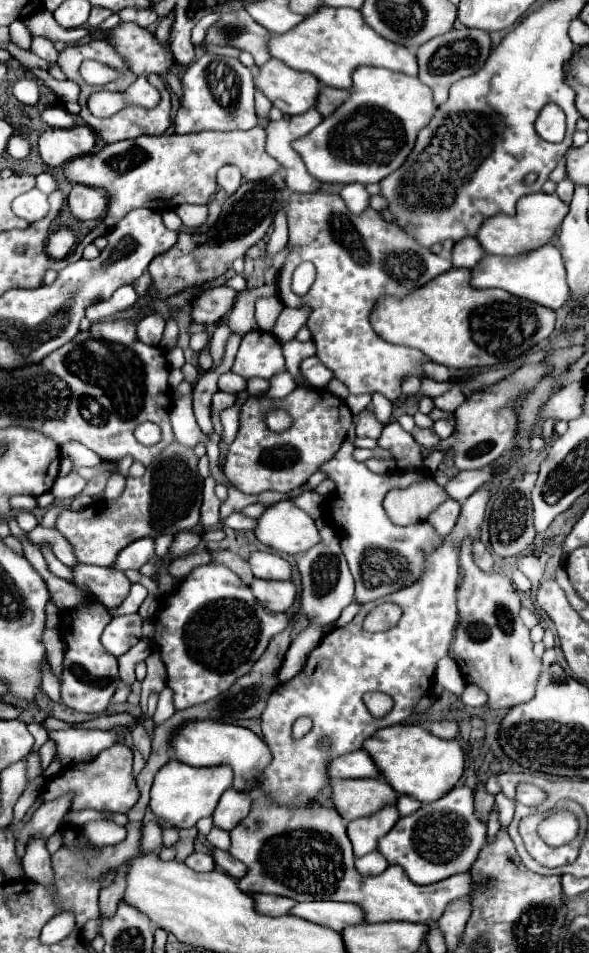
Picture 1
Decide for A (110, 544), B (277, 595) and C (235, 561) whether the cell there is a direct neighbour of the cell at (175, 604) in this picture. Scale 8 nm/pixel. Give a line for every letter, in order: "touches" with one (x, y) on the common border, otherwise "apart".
A: apart
B: touches (263, 604)
C: touches (232, 572)

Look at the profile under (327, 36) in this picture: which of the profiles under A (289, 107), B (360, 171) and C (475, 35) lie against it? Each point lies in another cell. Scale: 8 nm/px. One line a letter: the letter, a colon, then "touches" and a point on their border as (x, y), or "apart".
A: touches (298, 69)
B: touches (379, 66)
C: touches (417, 62)

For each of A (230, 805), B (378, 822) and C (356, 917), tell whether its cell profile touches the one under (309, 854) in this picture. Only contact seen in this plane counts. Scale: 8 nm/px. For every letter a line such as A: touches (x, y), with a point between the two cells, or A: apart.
A: touches (247, 814)
B: touches (349, 841)
C: touches (336, 901)

